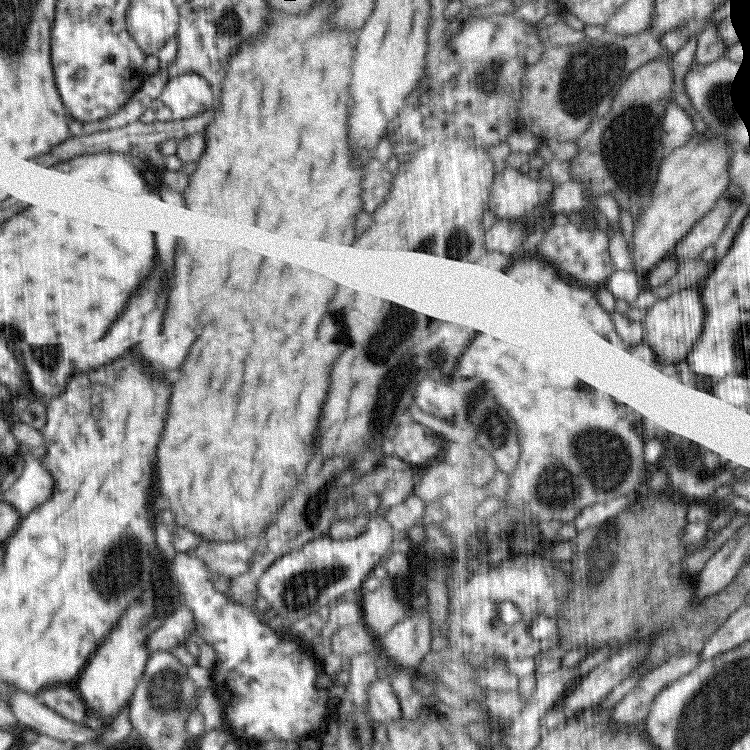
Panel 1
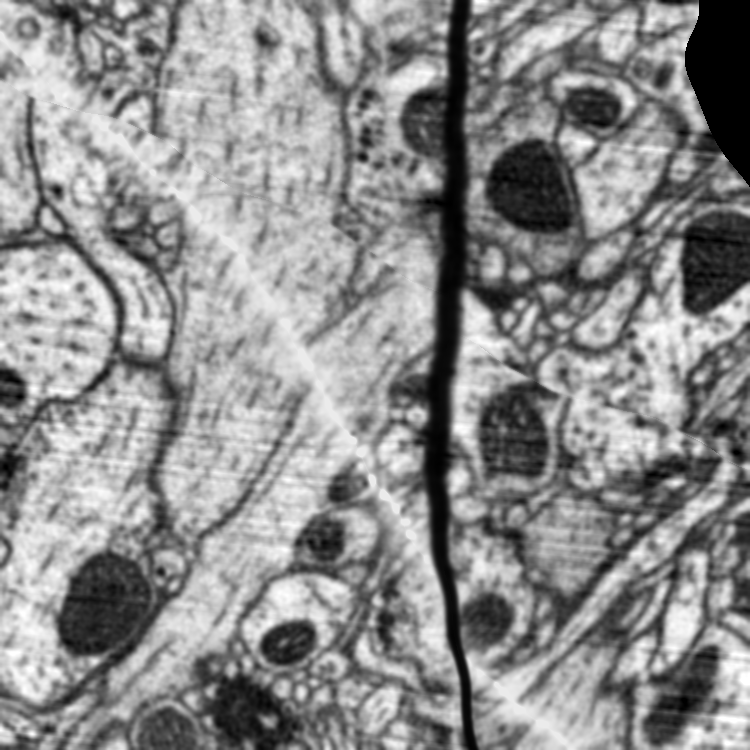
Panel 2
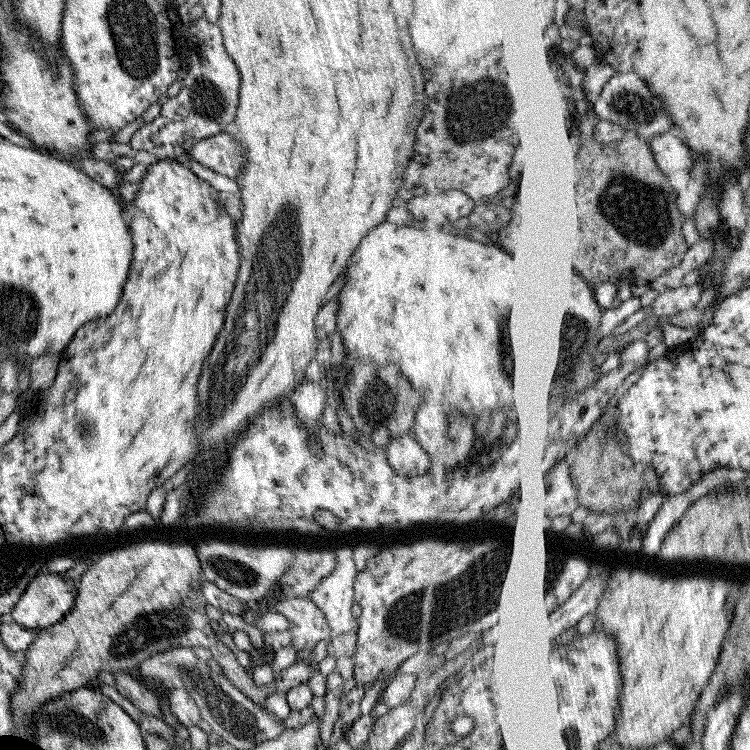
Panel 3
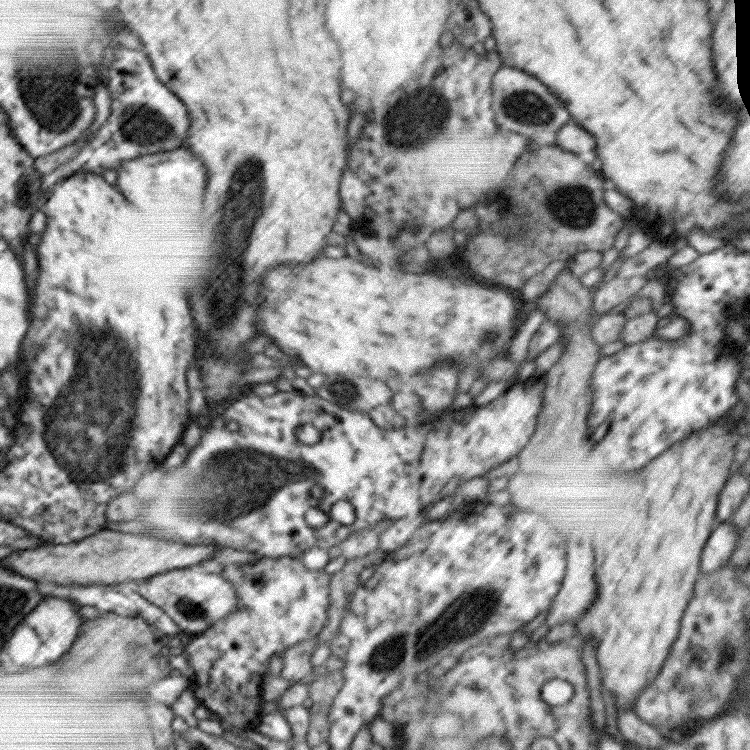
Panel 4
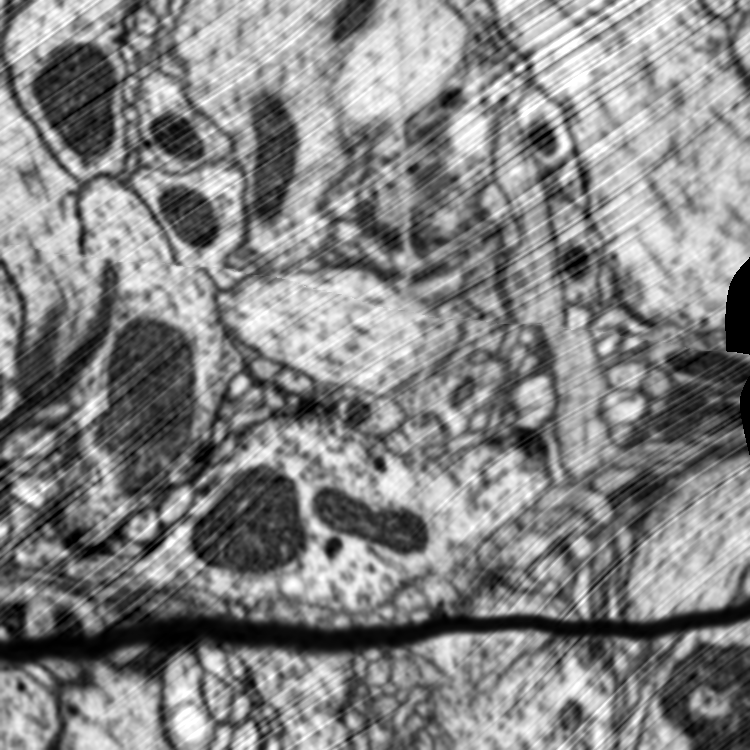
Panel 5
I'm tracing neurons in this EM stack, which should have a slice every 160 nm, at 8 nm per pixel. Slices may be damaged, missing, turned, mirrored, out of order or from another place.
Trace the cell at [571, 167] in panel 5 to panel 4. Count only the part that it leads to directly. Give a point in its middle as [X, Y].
[575, 139]

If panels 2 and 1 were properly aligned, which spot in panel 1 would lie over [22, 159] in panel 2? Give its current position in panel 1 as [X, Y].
[45, 77]

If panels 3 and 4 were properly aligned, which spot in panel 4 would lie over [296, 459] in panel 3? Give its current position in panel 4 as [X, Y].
[290, 445]

